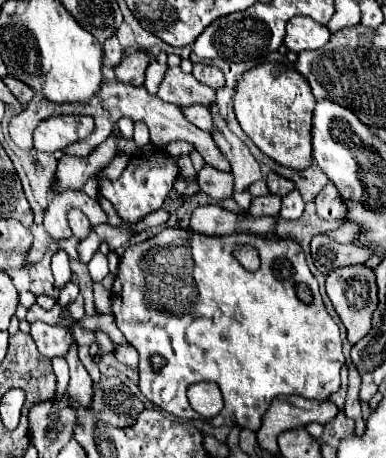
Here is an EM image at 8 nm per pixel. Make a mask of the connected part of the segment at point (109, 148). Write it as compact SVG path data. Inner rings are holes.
M110 135L102 145L98 145L88 157L70 157L62 155L58 159L58 189L54 195L66 189L80 189L90 177L94 177L100 169L104 169L116 157L116 139Z

